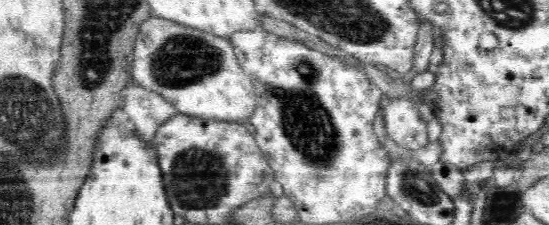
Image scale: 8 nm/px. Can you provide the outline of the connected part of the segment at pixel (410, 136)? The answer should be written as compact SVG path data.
M405 98L393 99L382 115L387 137L405 150L419 150L429 144L427 122L421 118L419 104Z

